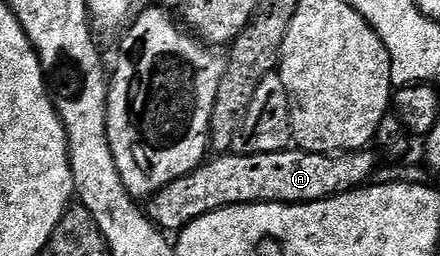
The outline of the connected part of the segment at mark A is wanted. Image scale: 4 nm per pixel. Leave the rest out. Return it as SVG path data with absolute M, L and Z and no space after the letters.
M293 146L270 154L246 154L233 151L231 154L216 154L205 159L204 163L190 174L168 184L167 188L162 189L147 201L146 211L148 217L165 233L179 234L186 226L190 226L190 222L219 208L229 208L235 204L309 204L318 202L331 196L341 196L344 192L352 192L355 188L365 187L375 177L372 176L375 172L376 156L372 150L329 154L306 152L302 148Z

